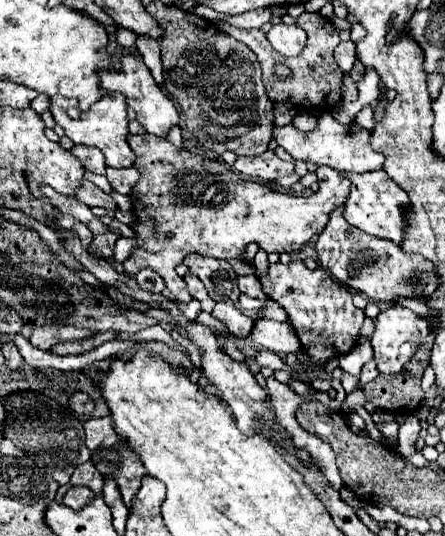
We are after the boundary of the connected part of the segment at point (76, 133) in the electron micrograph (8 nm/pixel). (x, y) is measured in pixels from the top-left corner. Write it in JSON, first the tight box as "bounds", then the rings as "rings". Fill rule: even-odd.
{"bounds":[50,94,136,168],"rings":[[[104,94],[104,98],[102,98],[100,102],[96,102],[96,104],[92,104],[92,106],[90,106],[90,110],[86,110],[86,112],[79,112],[77,104],[78,100],[74,98],[64,98],[60,95],[52,97],[52,102],[50,102],[50,112],[54,114],[56,124],[64,128],[66,136],[68,136],[74,144],[82,144],[82,146],[96,146],[96,148],[104,154],[104,158],[106,158],[106,166],[112,166],[112,168],[130,168],[130,166],[134,164],[136,156],[134,156],[132,148],[130,148],[130,146],[128,146],[128,142],[126,142],[126,136],[128,136],[128,118],[126,118],[126,102],[122,100],[122,96],[106,96],[106,94]],[[69,108],[76,108],[78,113],[80,113],[80,116],[78,116],[76,120],[68,116]]]}

